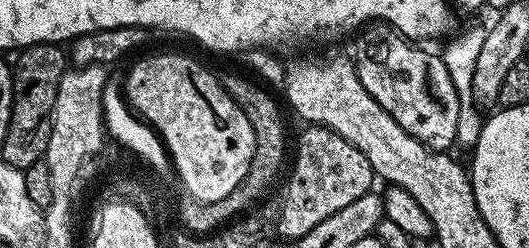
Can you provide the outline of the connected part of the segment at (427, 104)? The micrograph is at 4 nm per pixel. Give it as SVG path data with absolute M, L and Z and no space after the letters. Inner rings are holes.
M381 21L363 26L358 37L354 43L354 51L352 50L352 58L354 70L358 72L364 89L368 89L375 101L394 118L396 125L416 137L416 141L420 141L425 147L431 147L433 151L449 152L450 146L454 147L456 143L460 101L452 77L445 68L443 56L438 53L429 55L428 52L421 51L418 48L421 46L411 45L405 35L398 34L389 23Z

